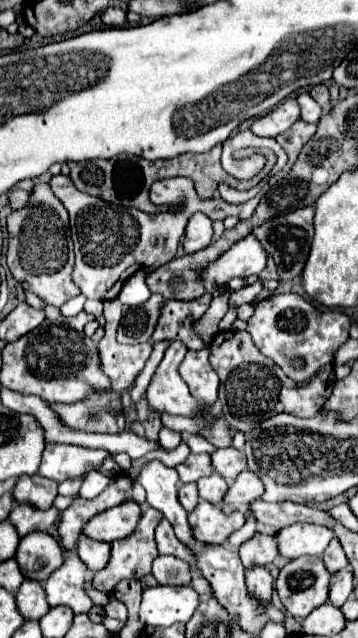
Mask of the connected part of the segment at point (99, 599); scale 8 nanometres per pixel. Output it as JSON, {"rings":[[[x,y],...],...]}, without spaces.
{"rings":[[[90,579],[86,581],[86,593],[92,599],[92,603],[100,605],[100,607],[104,607],[108,601],[114,599],[114,591],[98,591],[98,589],[94,589],[94,585],[92,585]]]}

